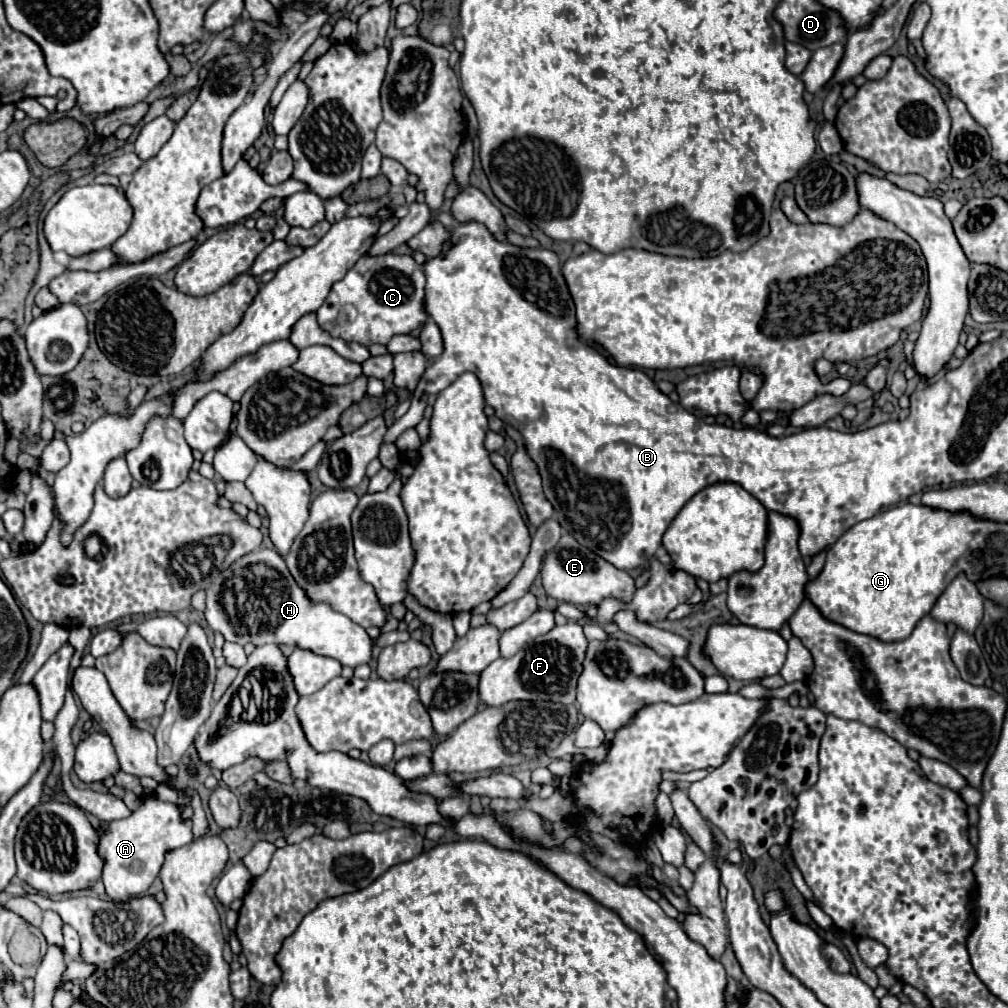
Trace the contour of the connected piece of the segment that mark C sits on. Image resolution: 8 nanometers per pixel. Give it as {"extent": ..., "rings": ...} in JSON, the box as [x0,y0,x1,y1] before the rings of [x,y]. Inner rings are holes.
{"extent":[317,253,429,347],"rings":[[[387,253],[381,257],[361,257],[345,279],[331,287],[325,303],[317,309],[317,319],[333,337],[355,341],[365,347],[371,343],[385,345],[391,335],[411,333],[429,319],[423,307],[423,287],[425,275],[409,255]]]}

